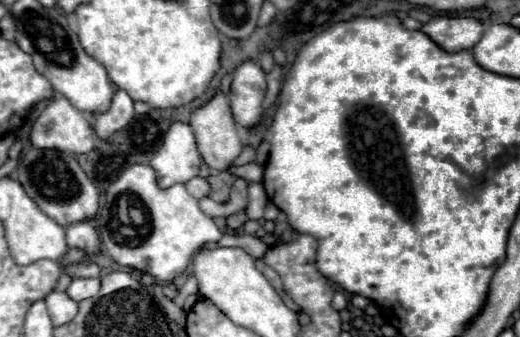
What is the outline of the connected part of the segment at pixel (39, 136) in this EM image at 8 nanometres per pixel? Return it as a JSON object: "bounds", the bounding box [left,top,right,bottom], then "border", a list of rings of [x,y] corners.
{"bounds":[31,96,95,154],"border":[[[61,96],[53,100],[33,122],[31,146],[85,154],[95,146],[95,130],[87,116]]]}

